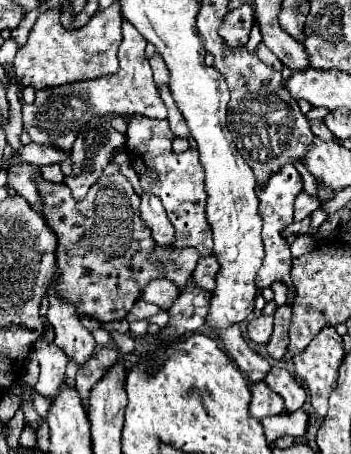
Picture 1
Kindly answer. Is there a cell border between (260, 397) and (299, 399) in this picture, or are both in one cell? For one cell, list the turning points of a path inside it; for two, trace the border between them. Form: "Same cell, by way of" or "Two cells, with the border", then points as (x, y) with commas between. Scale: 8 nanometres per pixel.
Two cells, with the border (264, 380), (264, 382), (275, 393), (278, 393), (283, 398), (284, 412)

